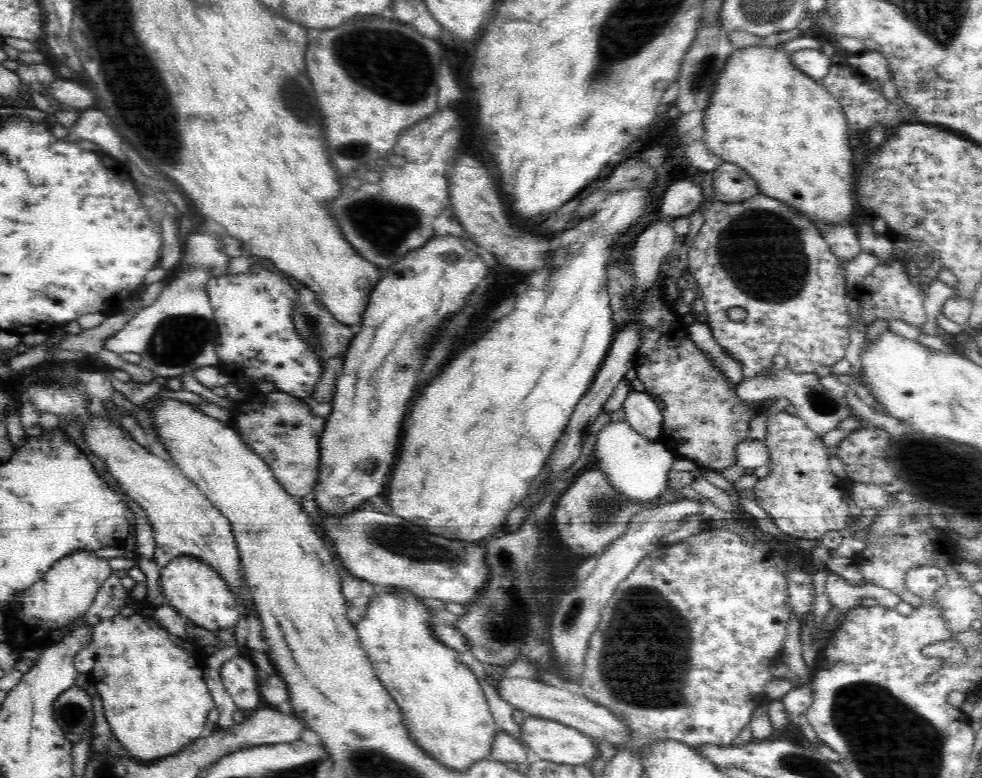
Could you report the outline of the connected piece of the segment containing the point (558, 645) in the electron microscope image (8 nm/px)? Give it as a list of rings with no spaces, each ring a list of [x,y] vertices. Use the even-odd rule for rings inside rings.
[[[682,496],[677,501],[641,510],[630,519],[626,534],[598,556],[597,565],[588,577],[580,585],[574,586],[574,590],[570,590],[566,596],[562,596],[562,602],[558,604],[558,610],[552,618],[552,630],[546,642],[550,646],[550,656],[559,667],[560,678],[567,684],[578,684],[581,680],[591,634],[598,626],[602,607],[612,598],[618,583],[640,564],[644,555],[658,547],[660,537],[670,532],[673,534],[691,514],[700,513],[701,508],[700,501]]]

